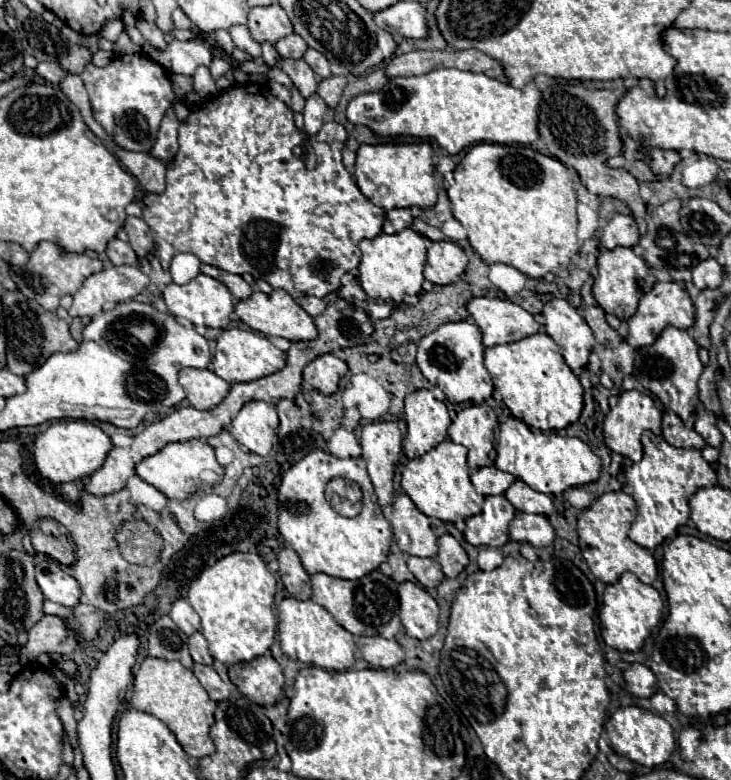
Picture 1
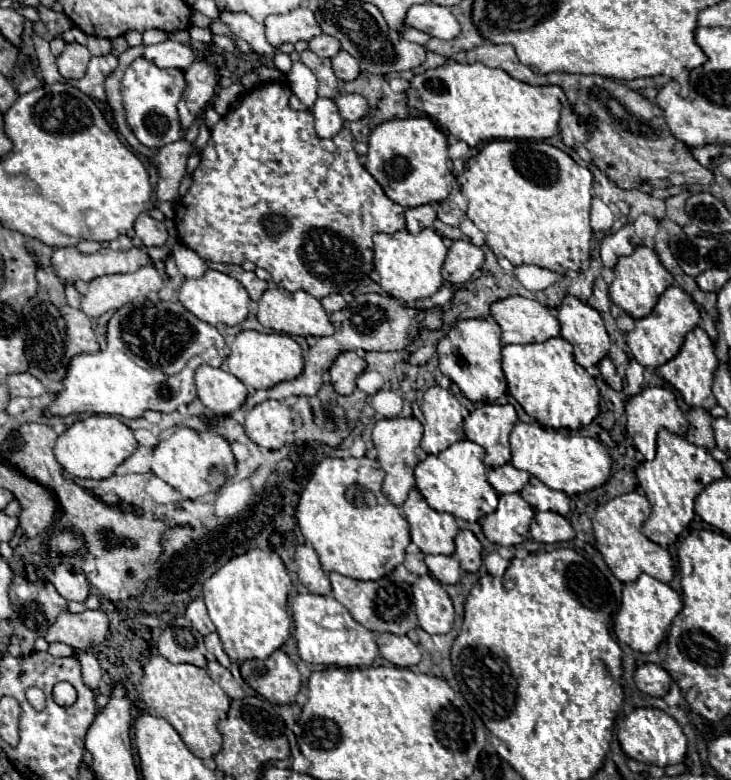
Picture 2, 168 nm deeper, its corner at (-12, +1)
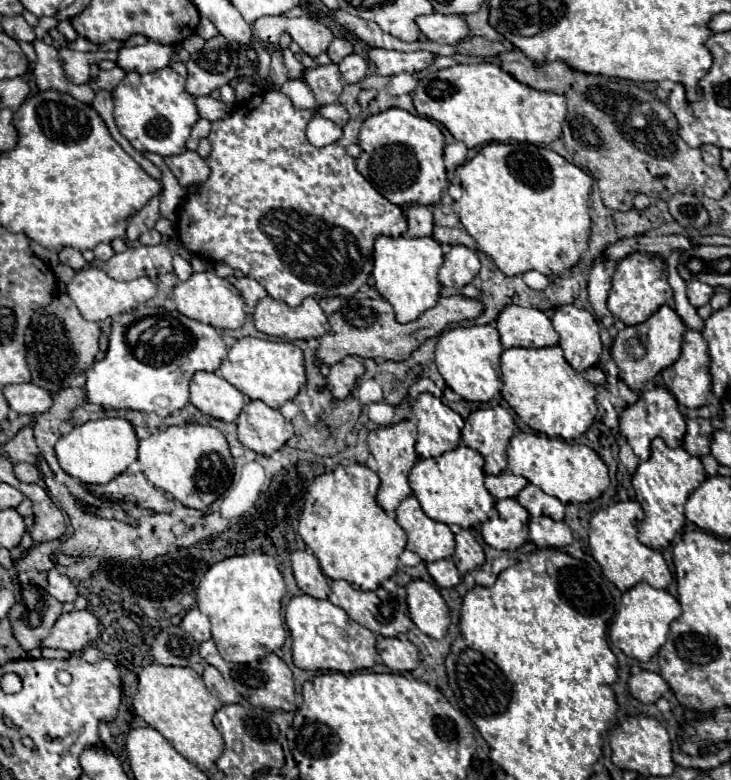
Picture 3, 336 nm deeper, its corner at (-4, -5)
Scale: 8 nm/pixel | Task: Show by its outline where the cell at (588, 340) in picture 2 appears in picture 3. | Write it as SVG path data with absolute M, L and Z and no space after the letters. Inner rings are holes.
M562 305L552 315L552 325L560 335L564 359L576 371L586 371L596 365L602 355L598 323L592 313L574 305Z

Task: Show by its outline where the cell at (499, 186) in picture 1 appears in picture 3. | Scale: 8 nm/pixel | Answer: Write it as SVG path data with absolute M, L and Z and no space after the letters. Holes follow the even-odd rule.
M490 143L482 147L476 157L460 165L456 177L464 189L458 201L458 217L474 237L478 249L484 251L504 275L520 275L536 269L548 277L560 277L572 269L588 249L590 215L586 207L594 179L558 153L532 143Z

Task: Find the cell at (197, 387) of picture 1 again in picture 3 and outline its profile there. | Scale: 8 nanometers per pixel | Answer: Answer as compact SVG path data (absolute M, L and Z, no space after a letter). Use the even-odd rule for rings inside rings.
M198 371L190 381L190 403L208 417L232 423L244 407L244 395L220 375Z

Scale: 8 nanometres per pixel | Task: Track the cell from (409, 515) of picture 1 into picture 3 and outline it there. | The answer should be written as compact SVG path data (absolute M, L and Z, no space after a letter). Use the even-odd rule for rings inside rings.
M406 497L396 509L396 521L408 535L406 549L420 555L422 561L432 563L450 559L454 553L454 535L448 525L432 521L422 509L416 497Z

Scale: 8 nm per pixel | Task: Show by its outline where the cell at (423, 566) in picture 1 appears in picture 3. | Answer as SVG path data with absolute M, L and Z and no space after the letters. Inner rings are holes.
M440 559L440 561L428 563L426 569L438 587L456 587L460 583L460 573L456 565L452 565L452 559Z

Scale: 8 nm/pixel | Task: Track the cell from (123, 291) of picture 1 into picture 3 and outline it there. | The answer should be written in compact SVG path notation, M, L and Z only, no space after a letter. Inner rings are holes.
M96 265L78 271L74 275L72 283L66 285L66 287L68 287L68 297L76 303L80 315L88 321L104 321L112 315L132 311L134 307L138 307L140 303L146 303L148 299L152 299L156 295L156 285L148 277L140 277L140 279L134 279L134 281L116 281L116 279L110 279Z

